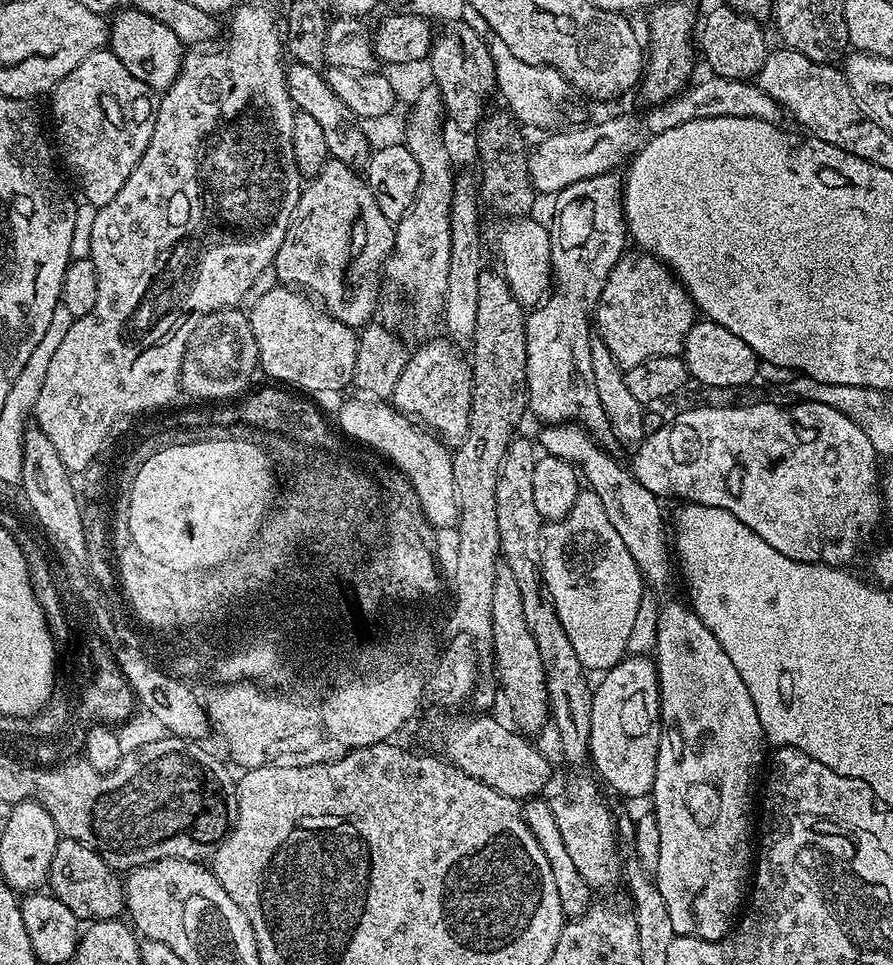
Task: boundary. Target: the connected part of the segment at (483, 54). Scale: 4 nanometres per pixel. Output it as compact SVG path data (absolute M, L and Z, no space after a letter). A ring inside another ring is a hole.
M448 22L432 41L430 61L440 88L443 111L458 127L479 125L489 111L488 99L497 91L496 67L489 41L479 37L467 22Z

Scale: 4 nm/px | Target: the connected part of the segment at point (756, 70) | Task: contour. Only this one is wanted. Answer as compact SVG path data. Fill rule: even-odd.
M721 6L712 8L704 25L698 28L698 48L704 51L704 60L708 63L707 71L714 76L731 80L747 80L759 77L760 71L769 63L768 40L764 37L765 25L753 16L736 12L733 8Z

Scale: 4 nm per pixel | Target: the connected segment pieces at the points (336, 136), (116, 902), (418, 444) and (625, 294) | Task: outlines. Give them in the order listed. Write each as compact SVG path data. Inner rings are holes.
M289 63L284 70L288 96L293 105L299 111L310 114L310 118L316 119L318 127L326 138L329 157L338 162L346 162L351 168L363 169L368 163L370 147L368 148L368 136L359 128L357 117L352 115L342 102L338 102L338 94L330 90L327 79L317 69L299 63ZM320 75L320 76L319 76ZM357 124L357 125L356 125Z
M63 838L58 842L54 858L50 862L46 884L51 895L56 896L62 906L74 910L81 922L112 922L115 916L125 915L126 901L121 877L98 853L82 846L82 842Z
M373 398L360 399L362 400L348 400L341 406L339 431L345 437L353 436L354 439L361 440L364 443L360 443L361 445L367 446L373 453L391 462L407 476L433 529L451 529L458 514L452 452L445 448L429 429L400 412L391 403Z
M624 254L612 267L594 308L594 328L624 370L655 356L680 356L684 339L698 319L696 303L669 265L651 254Z

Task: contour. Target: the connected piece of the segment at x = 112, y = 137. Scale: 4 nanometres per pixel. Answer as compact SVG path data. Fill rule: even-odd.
M101 50L90 54L70 74L56 83L50 93L52 99L52 120L60 124L56 128L56 140L60 143L60 152L64 155L64 164L72 171L72 176L80 180L84 191L83 199L93 206L110 202L118 190L126 184L126 178L138 164L143 150L126 150L122 146L122 128L134 114L132 102L138 102L150 95L150 89L118 62L111 50ZM84 99L104 99L104 109L100 120L84 128Z

